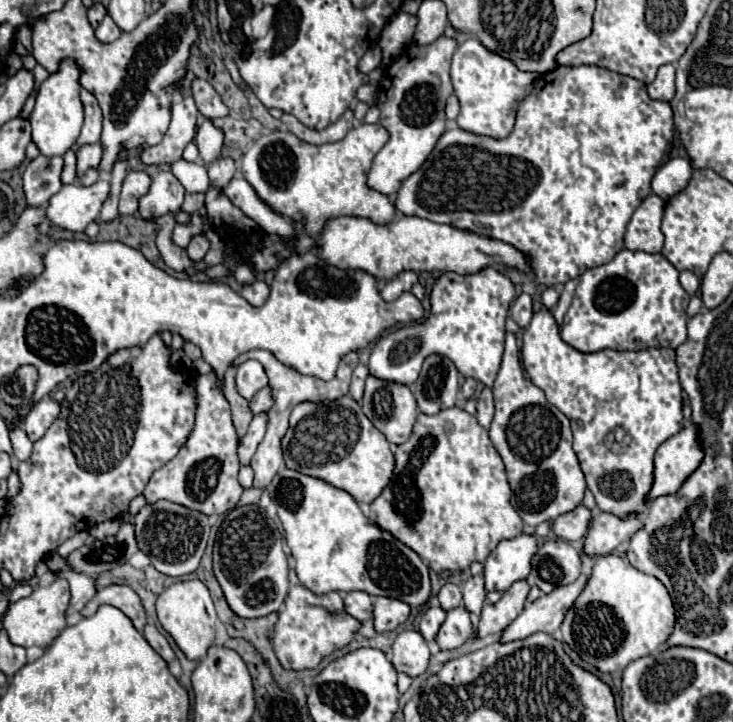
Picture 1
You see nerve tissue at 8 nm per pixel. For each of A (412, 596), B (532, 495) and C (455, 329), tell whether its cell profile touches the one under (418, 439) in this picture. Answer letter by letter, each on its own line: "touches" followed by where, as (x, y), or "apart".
A: touches (398, 539)
B: touches (506, 478)
C: apart

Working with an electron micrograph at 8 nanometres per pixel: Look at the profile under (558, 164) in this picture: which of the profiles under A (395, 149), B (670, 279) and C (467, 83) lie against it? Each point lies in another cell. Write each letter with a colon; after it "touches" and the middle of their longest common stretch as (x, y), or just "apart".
A: touches (420, 165)
B: touches (593, 267)
C: touches (511, 128)

